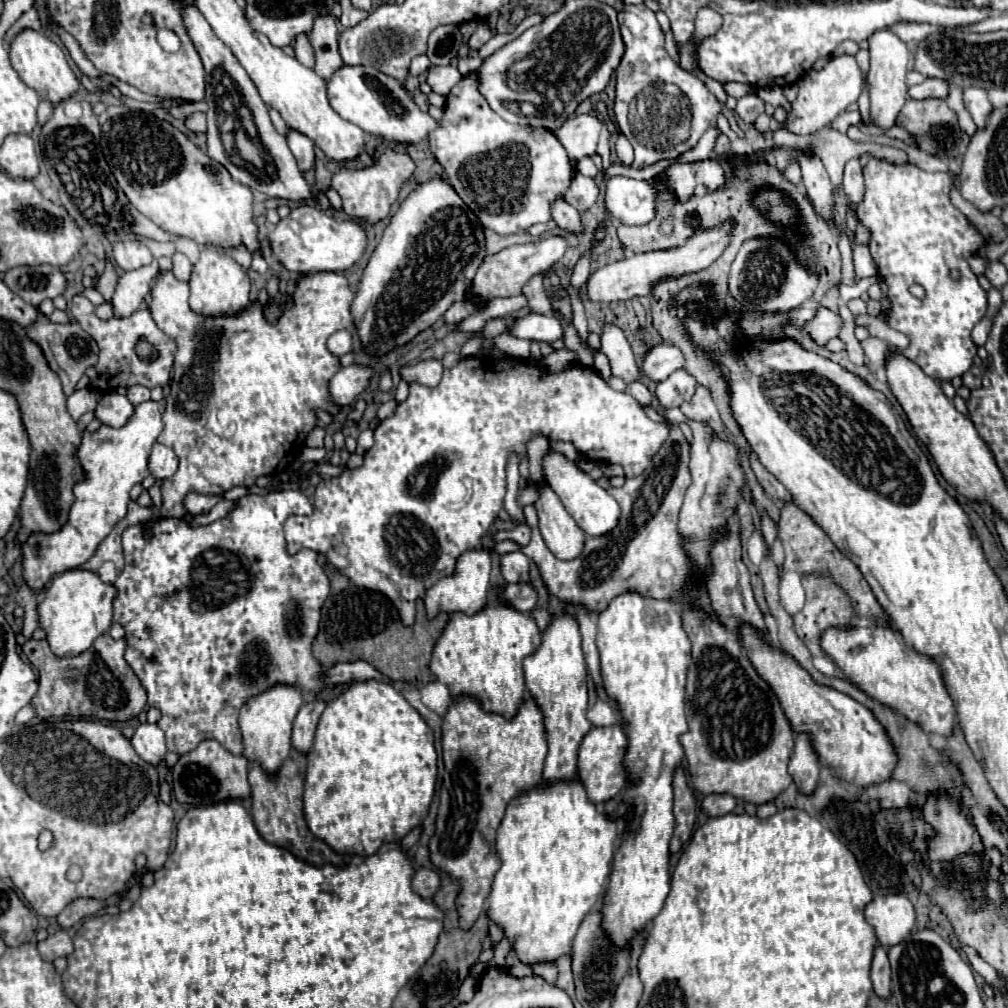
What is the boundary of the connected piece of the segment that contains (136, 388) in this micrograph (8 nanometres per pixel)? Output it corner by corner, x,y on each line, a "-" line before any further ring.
133,385
127,389
127,399
133,403
133,405
139,405
143,401
149,399
149,389
143,387
143,385

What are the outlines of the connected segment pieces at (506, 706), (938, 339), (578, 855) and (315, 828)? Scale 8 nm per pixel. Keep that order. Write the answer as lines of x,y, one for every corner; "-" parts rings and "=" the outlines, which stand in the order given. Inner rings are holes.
495,597
483,611
471,617
463,613
451,615
451,621
433,649
431,671
437,681
449,687
453,699
469,695
483,707
483,711
511,719
525,701
523,659
533,655
539,643
541,631
531,615
519,613
=
871,159
871,161
867,163
867,167
863,169
863,177
865,177
865,199
863,199
863,203
857,207
857,217
859,217
859,221
869,229
869,233
871,233
869,249
871,249
871,255
873,255
873,259
875,259
875,263
877,263
877,269
879,269
881,279
883,279
883,281
887,283
887,287
889,287
887,297
889,297
889,301
891,301
891,307
887,309
887,325
889,325
891,329
897,329
897,331
901,331
903,335
909,337
909,347
901,351
903,357
907,357
907,359
911,359
913,363
917,363
917,365
923,369
923,373
929,375
929,377
935,379
935,381
953,381
955,377
961,377
961,375
973,365
973,357
977,355
977,347
975,347
975,343
971,341
969,335
971,335
971,329
975,327
975,323
979,323
979,321
983,319
983,315
987,313
987,291
977,283
975,273
973,273
973,271
969,269
969,265
967,265
967,257
977,253
977,249
985,243
985,237
969,223
969,219
967,219
959,209
955,209
955,207
951,205
951,201
949,201
951,179
949,179
947,173
927,173
927,171
919,169
919,167
913,165
913,163
895,165
895,163
889,163
889,161
-
951,269
957,269
957,271
961,273
961,277
959,277
959,279
951,279
951,275
949,275
-
913,283
919,283
919,285
925,289
925,297
923,297
923,299
917,299
915,295
909,293
909,285
913,285
=
577,779
571,783
553,783
549,787
537,785
535,789
519,795
519,799
511,801
511,805
507,807
507,815
497,831
495,849
501,867
495,873
491,885
487,915
493,923
497,923
497,927
503,929
523,965
551,963
571,951
571,941
583,917
593,907
597,907
607,889
611,873
609,863
615,855
617,839
617,821
611,821
611,817
599,813
597,807
589,803
585,787
=
363,681
363,683
353,683
345,693
341,693
335,701
327,703
319,725
315,733
315,743
311,751
307,753
307,777
305,777
305,819
311,829
311,833
319,839
323,839
329,847
333,847
339,853
347,855
373,855
385,841
389,843
399,843
413,827
421,825
421,821
429,813
429,805
433,801
435,793
435,779
437,779
437,751
435,751
435,737
429,725
421,719
421,715
407,703
407,699
401,693
403,684
379,683
379,681

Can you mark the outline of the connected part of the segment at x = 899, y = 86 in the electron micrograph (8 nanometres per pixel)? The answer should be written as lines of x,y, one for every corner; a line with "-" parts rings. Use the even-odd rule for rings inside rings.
881,29
881,31
875,31
875,35
871,35
869,53
871,53
871,69
869,69
871,109
869,109
869,117
871,117
873,125
877,125
881,129
891,129
891,127
895,127
895,119
907,101
905,75
909,71
909,49
889,29

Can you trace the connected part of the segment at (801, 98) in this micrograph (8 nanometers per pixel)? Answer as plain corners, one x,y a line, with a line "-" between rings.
841,55
829,59
829,63
821,71
807,71
799,81
797,99
791,103
791,113
787,115
783,127
795,135
809,135
827,127
841,111
847,109
849,103
857,101
863,87
863,73
851,55

